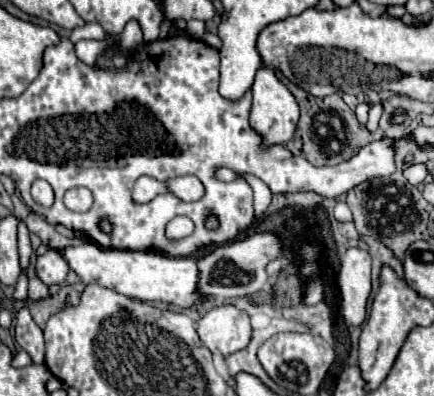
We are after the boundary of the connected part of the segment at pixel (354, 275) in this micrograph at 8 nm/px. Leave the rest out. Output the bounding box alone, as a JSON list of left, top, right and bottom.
[339,247,371,327]

